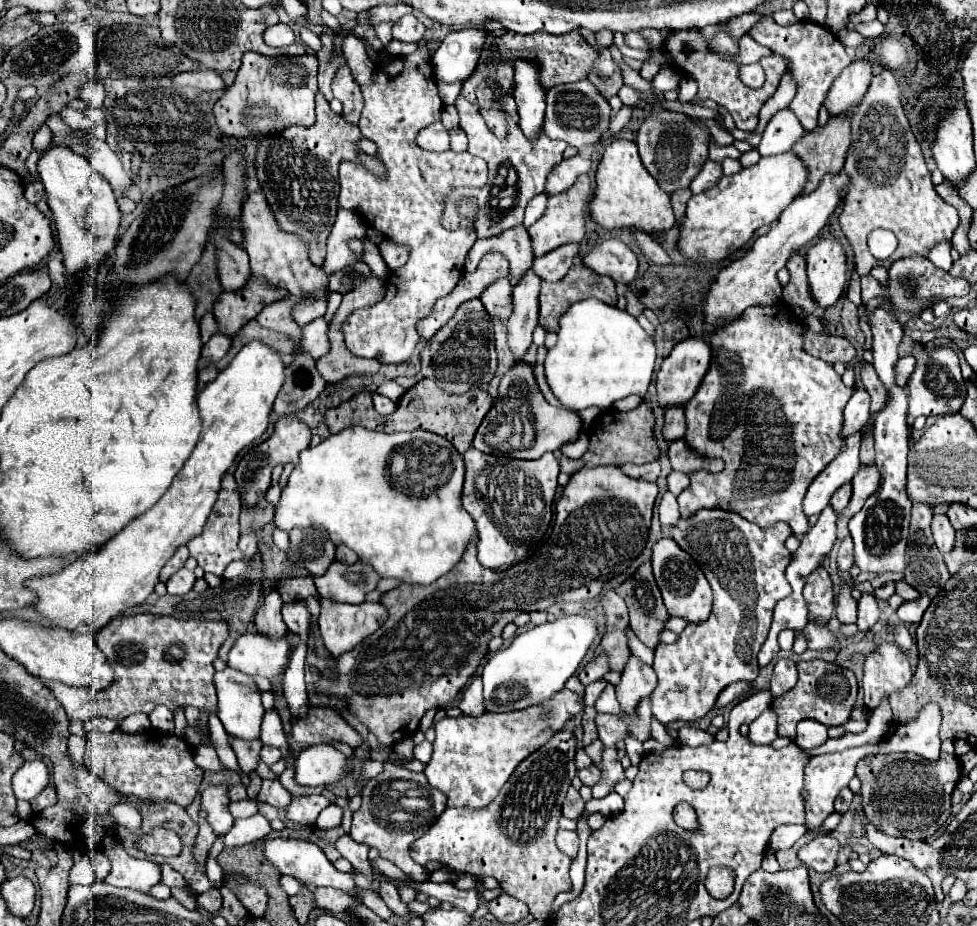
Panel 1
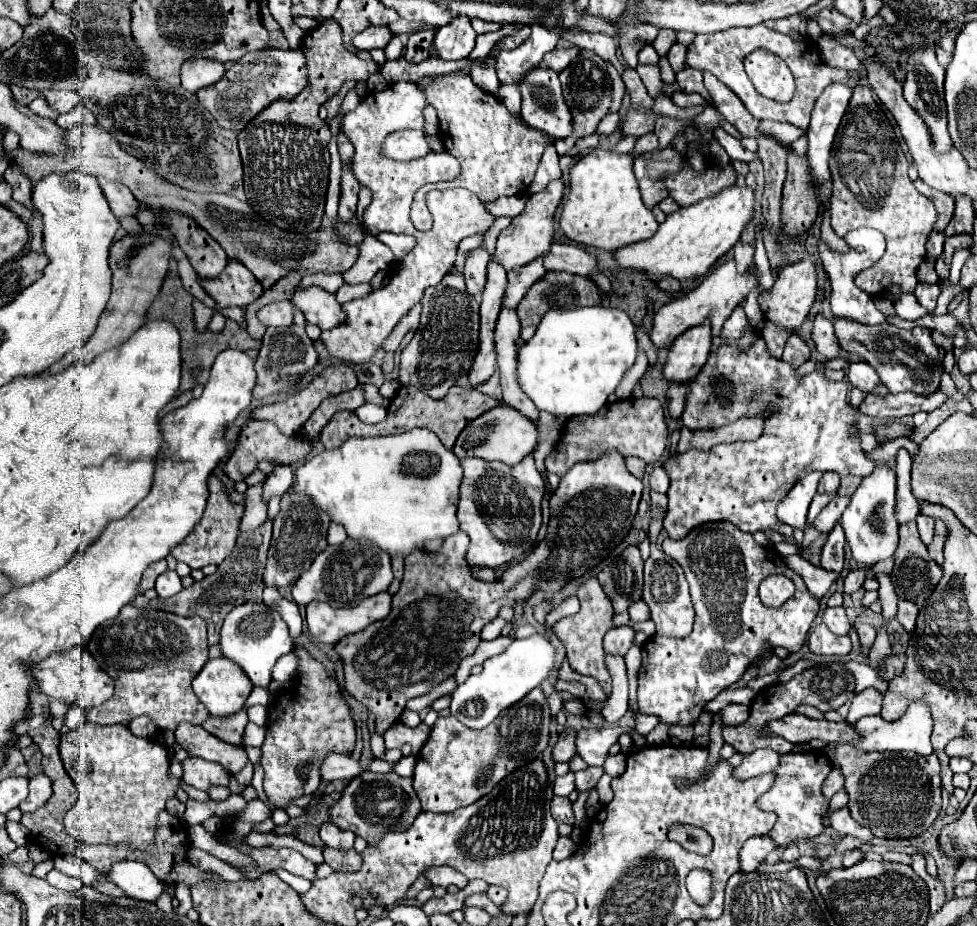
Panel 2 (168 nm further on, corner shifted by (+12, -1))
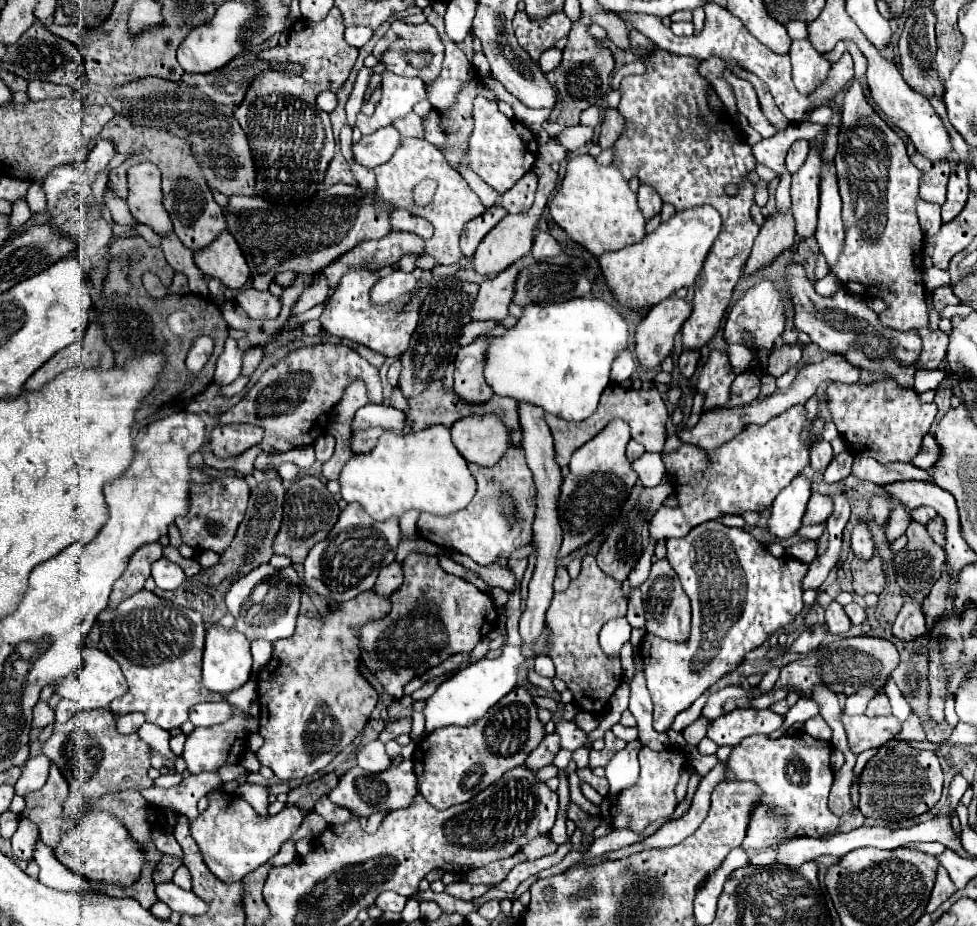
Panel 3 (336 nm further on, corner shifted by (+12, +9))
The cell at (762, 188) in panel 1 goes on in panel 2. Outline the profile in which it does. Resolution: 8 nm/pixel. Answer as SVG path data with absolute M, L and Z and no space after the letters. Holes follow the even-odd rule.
M734 183L712 197L670 213L654 237L618 249L616 261L622 267L646 271L654 281L664 275L672 275L676 279L702 277L716 263L716 259L720 259L738 243L742 231L754 217L754 203L756 191L748 185L740 187Z

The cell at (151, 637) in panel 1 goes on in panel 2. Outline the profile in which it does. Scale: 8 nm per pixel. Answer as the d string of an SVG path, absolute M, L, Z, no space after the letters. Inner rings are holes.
M126 605L116 619L102 623L94 631L88 651L114 679L114 695L100 707L88 709L88 721L112 725L128 723L138 715L150 715L154 723L158 723L158 729L174 731L182 721L202 725L208 719L208 711L202 707L190 685L208 659L204 619L178 617L158 609L140 611Z

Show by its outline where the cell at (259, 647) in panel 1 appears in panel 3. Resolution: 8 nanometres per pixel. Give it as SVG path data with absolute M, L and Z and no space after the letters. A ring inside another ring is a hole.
M262 563L248 575L240 577L226 593L228 611L236 617L236 629L244 633L250 641L266 639L270 643L290 637L296 629L296 619L300 613L302 581L292 565L274 569L270 563Z

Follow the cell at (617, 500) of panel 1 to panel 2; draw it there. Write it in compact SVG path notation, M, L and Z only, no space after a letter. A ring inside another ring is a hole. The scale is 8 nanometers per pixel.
M612 451L596 461L574 465L560 479L560 485L550 499L550 525L546 537L524 561L510 565L508 567L510 573L504 573L500 579L486 583L472 575L472 569L466 561L466 551L462 549L462 545L470 543L470 537L464 531L446 537L440 551L436 553L418 551L410 555L410 559L404 561L406 571L400 591L392 597L390 615L366 627L362 633L348 635L336 645L336 653L344 663L344 675L346 675L344 689L350 697L362 703L368 709L368 713L374 715L376 733L382 735L388 727L392 727L398 721L408 699L426 695L432 687L440 685L442 681L446 681L456 673L460 661L472 655L472 651L476 651L480 643L482 627L498 617L500 607L504 605L514 607L516 603L524 603L538 589L548 595L556 595L566 587L566 583L598 567L604 561L604 557L610 553L610 549L614 551L614 547L618 547L628 535L634 515L638 511L640 495L642 495L642 481L630 475L624 465L624 457Z

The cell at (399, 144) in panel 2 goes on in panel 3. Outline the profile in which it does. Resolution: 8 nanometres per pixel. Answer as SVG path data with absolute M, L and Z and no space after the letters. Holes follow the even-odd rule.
M394 125L382 127L376 133L366 135L352 145L352 159L358 165L374 169L394 155L394 151L400 147L400 139L402 135Z

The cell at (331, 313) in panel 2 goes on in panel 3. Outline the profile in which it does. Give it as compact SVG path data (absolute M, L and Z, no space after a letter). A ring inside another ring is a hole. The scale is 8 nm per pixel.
M350 269L344 273L340 283L336 287L332 299L328 302L328 307L320 315L324 331L330 335L336 335L340 339L350 339L356 343L366 345L368 349L384 355L384 357L400 357L406 353L408 343L412 333L416 331L418 325L418 313L420 313L420 291L428 287L432 279L432 271L422 271L422 279L418 279L416 287L412 293L400 295L390 303L384 305L374 305L370 301L370 289L378 283L378 273L370 269Z

